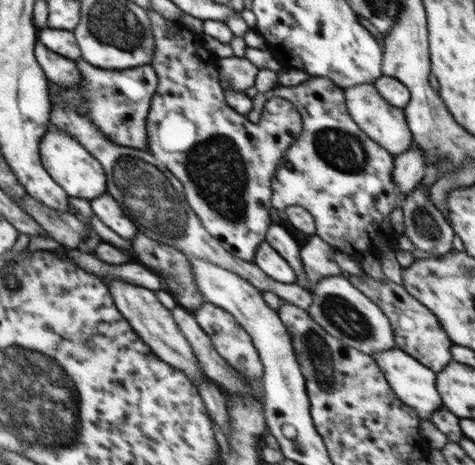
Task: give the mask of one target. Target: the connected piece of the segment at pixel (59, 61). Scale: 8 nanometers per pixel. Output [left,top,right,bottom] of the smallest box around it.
[36,42,82,90]

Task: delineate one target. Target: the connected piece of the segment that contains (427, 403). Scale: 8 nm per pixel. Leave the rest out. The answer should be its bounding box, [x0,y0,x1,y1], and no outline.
[374,347,443,419]

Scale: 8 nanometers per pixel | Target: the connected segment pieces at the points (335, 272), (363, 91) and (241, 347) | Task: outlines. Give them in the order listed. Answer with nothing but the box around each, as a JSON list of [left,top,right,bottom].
[[300,234,345,290],[342,84,413,157],[192,301,263,380]]

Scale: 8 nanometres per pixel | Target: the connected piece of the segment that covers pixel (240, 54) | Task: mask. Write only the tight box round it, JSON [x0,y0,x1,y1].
[221,35,259,92]

